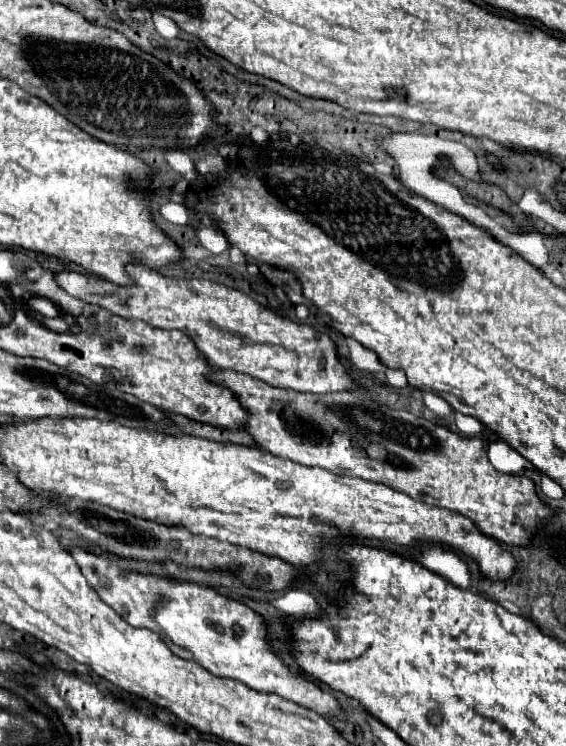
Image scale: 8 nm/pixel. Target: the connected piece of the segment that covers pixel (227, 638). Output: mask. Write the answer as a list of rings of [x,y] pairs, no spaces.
[[[70,545],[68,551],[104,603],[118,611],[132,627],[146,627],[158,633],[174,655],[194,661],[218,677],[238,679],[252,689],[276,693],[300,707],[314,709],[318,715],[344,717],[338,701],[330,693],[322,691],[302,675],[292,675],[290,669],[270,651],[264,619],[250,607],[220,595],[208,585],[126,571],[110,553],[96,555],[78,545]]]

